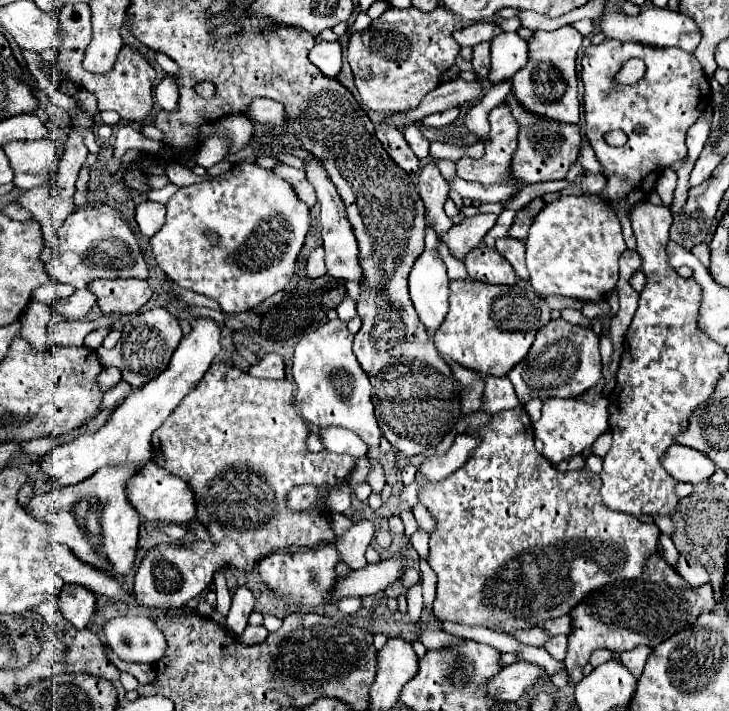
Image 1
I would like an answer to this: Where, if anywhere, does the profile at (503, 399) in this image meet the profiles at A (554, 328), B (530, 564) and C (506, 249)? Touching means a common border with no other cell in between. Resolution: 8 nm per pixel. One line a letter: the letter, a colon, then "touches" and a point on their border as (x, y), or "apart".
A: touches (514, 389)
B: touches (506, 409)
C: apart

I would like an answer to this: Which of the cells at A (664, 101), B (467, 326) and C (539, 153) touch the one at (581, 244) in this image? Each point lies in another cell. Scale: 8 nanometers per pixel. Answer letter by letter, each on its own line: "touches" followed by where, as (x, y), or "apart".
A: touches (606, 206)
B: touches (556, 294)
C: apart

